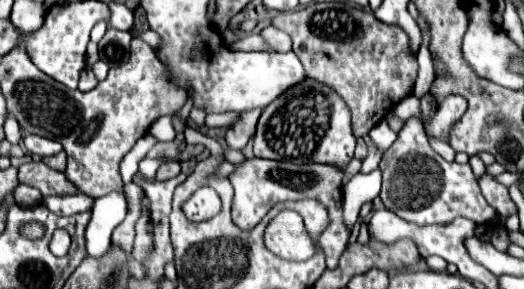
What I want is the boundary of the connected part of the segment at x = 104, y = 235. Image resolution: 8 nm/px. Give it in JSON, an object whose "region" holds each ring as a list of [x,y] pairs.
{"region":[[[112,192],[96,200],[92,206],[92,220],[86,228],[86,248],[88,256],[100,258],[110,248],[110,236],[114,228],[126,216],[126,198],[124,194]]]}

